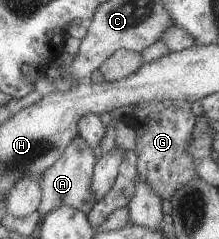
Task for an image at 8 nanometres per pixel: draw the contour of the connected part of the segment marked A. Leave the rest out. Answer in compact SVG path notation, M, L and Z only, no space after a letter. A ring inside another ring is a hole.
M74 136L66 144L58 159L55 159L54 163L51 163L50 167L47 167L41 173L41 178L39 179L41 202L37 207L37 212L43 216L55 207L70 206L87 214L88 208L95 204L89 185L96 160L90 146L80 136Z

